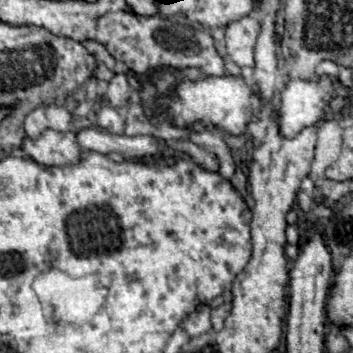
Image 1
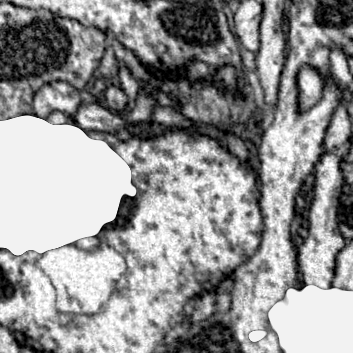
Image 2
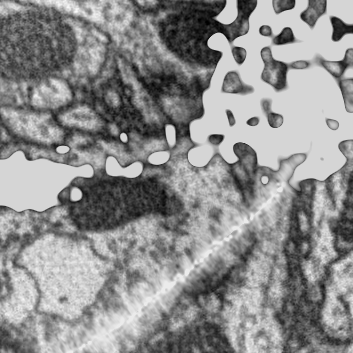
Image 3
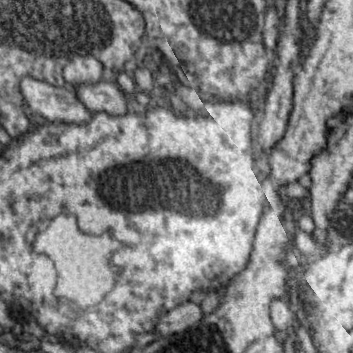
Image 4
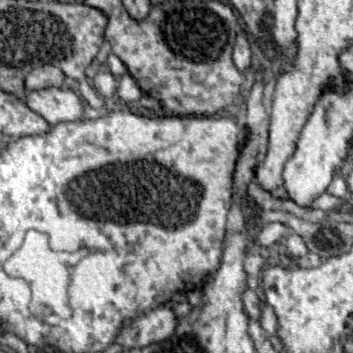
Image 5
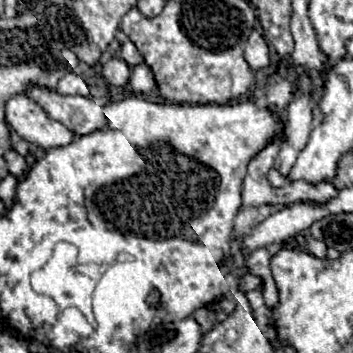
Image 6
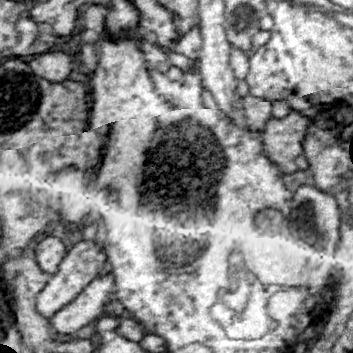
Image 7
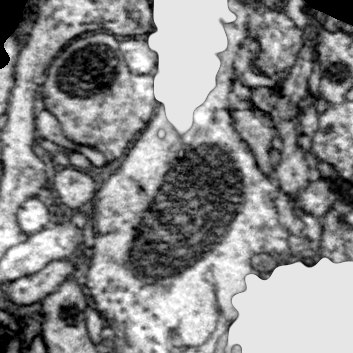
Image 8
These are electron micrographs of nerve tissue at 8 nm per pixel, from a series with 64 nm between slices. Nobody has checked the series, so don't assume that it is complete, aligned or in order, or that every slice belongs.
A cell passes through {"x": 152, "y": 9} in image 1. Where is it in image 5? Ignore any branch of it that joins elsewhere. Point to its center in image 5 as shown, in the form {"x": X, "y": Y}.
{"x": 138, "y": 4}

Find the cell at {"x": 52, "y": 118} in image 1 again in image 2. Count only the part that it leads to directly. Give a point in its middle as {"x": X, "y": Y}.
{"x": 58, "y": 96}

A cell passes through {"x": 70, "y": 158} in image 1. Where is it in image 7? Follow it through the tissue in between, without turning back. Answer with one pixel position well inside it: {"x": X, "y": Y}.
{"x": 88, "y": 306}

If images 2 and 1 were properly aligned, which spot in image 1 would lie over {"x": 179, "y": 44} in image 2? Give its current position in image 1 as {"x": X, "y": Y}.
{"x": 171, "y": 62}

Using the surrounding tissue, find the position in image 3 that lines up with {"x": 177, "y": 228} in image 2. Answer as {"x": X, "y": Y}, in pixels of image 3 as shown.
{"x": 165, "y": 237}

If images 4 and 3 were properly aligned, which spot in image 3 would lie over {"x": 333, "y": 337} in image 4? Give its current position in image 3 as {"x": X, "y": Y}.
{"x": 330, "y": 330}

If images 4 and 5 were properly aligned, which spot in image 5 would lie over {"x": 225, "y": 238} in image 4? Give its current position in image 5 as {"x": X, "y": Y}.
{"x": 199, "y": 240}

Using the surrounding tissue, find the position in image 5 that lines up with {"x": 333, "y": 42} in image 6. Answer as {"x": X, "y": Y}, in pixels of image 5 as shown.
{"x": 318, "y": 51}

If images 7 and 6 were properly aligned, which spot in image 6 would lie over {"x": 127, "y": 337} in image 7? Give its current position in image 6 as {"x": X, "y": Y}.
{"x": 11, "y": 171}

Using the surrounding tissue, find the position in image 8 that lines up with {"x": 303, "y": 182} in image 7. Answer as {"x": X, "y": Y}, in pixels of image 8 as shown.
{"x": 309, "y": 244}

